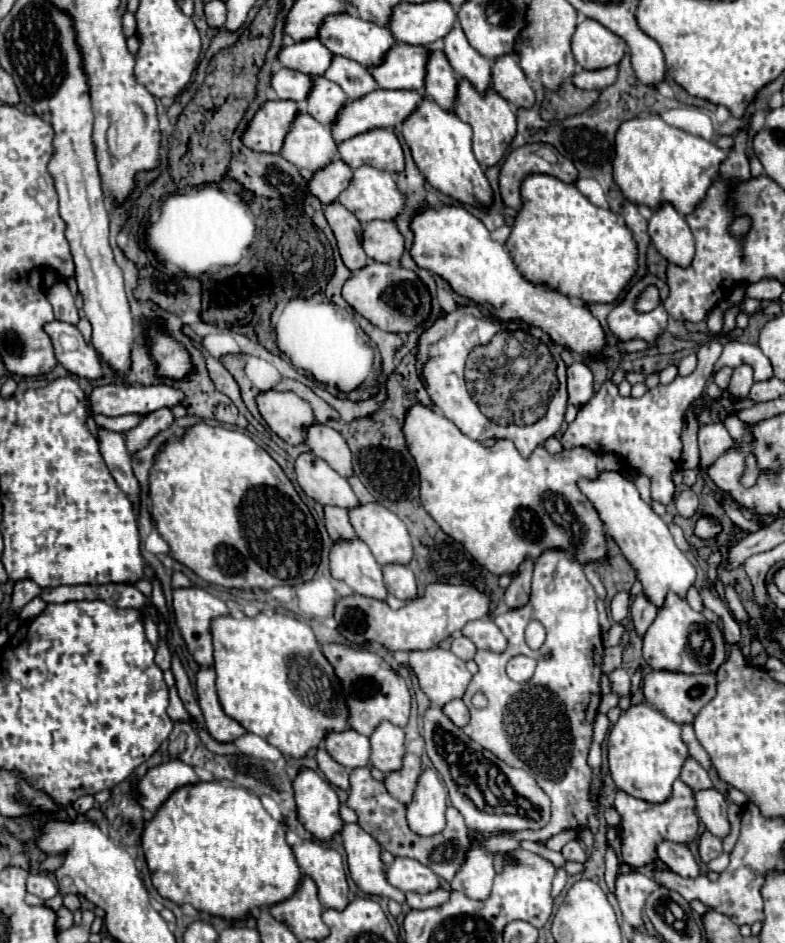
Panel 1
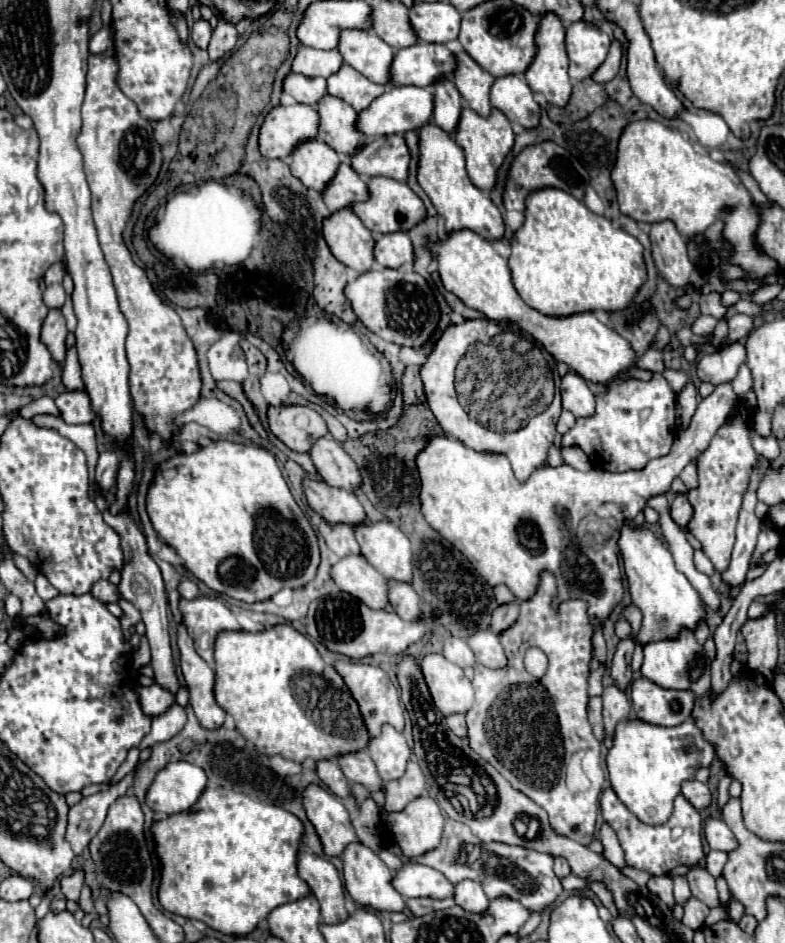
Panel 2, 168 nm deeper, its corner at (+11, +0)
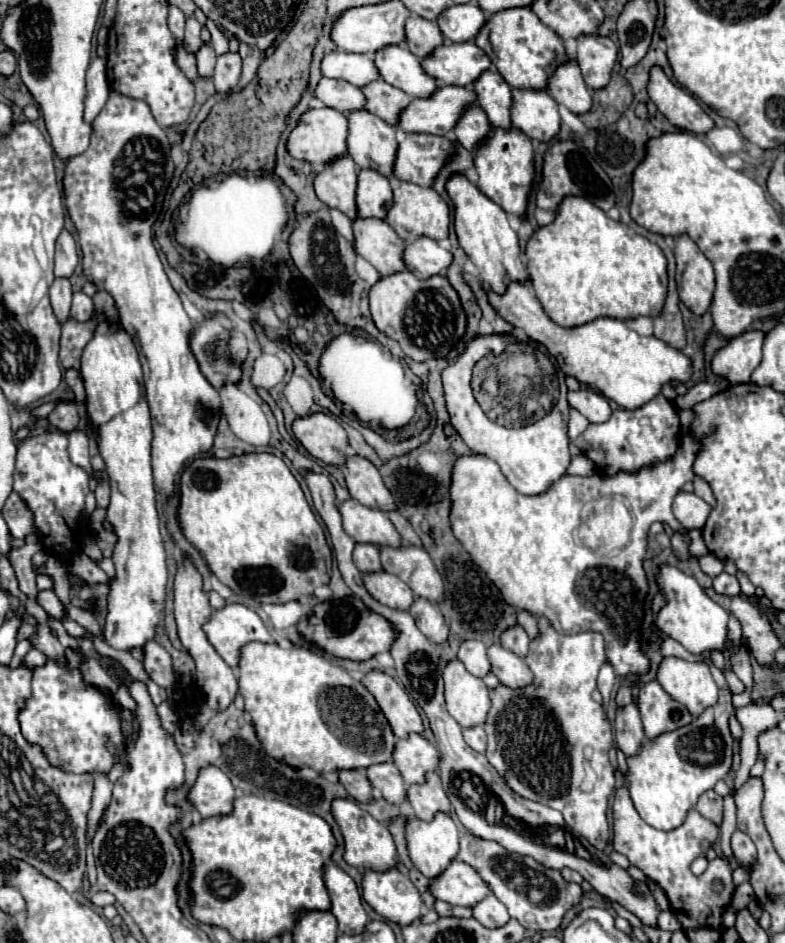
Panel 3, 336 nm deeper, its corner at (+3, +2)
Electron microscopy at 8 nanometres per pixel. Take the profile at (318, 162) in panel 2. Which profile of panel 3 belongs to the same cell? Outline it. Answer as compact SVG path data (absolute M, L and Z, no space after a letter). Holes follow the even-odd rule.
M341 156L327 164L315 178L315 192L321 202L329 208L337 208L351 220L357 220L357 166L349 156Z

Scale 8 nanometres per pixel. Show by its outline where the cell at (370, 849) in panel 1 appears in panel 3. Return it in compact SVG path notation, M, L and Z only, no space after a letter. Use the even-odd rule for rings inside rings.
M395 868L387 872L365 872L363 898L387 922L407 926L421 918L423 900L419 890Z

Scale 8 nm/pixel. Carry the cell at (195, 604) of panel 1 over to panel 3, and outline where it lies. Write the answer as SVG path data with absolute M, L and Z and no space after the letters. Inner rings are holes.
M227 604L203 626L219 656L237 670L241 648L249 642L273 642L263 620L243 604Z

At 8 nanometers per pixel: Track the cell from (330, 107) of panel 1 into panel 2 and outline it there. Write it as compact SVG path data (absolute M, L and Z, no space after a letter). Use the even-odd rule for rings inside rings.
M325 94L315 108L321 116L321 128L317 132L317 138L329 144L333 150L351 156L361 144L361 134L355 130L357 112L331 94Z

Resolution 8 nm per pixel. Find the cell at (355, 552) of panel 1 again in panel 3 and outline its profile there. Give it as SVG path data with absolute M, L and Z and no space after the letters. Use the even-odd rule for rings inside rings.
M387 572L365 574L363 582L365 582L365 588L369 590L369 594L377 602L381 602L389 608L409 610L413 600L415 600L413 590L401 578L397 578L395 574L387 574Z

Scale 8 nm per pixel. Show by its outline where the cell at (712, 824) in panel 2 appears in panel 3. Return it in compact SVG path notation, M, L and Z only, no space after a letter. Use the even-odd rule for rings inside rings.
M735 830L731 836L731 848L733 848L733 856L737 860L737 870L733 872L733 882L735 886L739 886L741 882L749 880L749 872L753 868L753 862L757 860L757 850L753 840L743 834L741 830Z

